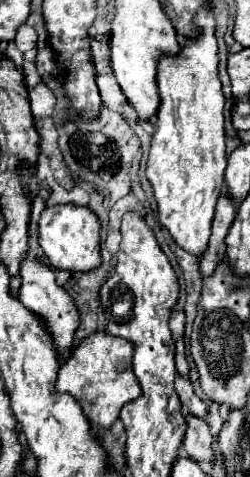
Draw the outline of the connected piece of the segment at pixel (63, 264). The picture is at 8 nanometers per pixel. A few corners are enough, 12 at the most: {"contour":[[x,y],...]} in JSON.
{"contour":[[87,206],[43,210],[39,244],[59,270],[101,266],[101,222]]}

